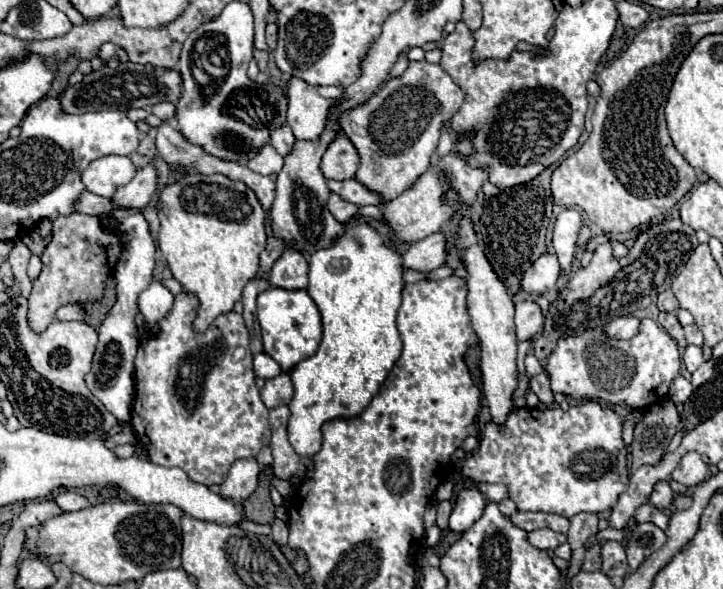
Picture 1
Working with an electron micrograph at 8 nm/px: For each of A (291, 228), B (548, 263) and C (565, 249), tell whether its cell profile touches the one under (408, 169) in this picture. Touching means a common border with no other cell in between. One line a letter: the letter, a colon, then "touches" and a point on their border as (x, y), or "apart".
A: touches (336, 117)
B: apart
C: apart

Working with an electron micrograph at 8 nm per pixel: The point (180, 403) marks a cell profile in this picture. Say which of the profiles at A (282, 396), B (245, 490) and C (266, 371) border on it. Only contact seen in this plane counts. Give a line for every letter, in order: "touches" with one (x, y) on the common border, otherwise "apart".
A: touches (261, 400)
B: touches (231, 466)
C: touches (252, 367)

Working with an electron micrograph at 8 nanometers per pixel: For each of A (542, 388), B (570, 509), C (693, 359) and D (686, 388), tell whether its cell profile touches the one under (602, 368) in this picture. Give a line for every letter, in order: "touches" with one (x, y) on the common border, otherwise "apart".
A: touches (549, 381)
B: touches (591, 398)
C: touches (681, 360)
D: touches (671, 384)

